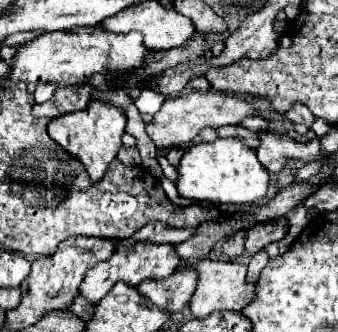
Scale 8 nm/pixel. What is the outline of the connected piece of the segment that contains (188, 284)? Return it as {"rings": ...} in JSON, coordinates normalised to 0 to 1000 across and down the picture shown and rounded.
{"rings":[[[553,801],[524,807],[524,819],[512,819],[488,843],[459,843],[459,849],[429,843],[405,861],[417,892],[441,898],[470,934],[482,934],[500,952],[547,928],[547,916],[571,886],[571,867],[577,867],[577,831]]]}

